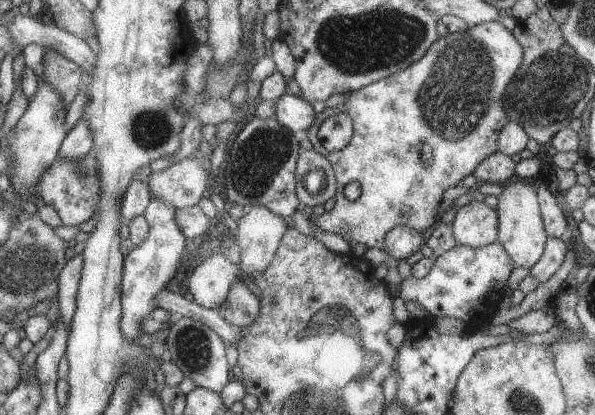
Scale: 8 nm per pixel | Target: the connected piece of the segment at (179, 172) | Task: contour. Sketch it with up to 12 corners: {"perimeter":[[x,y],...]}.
{"perimeter":[[198,156],[150,172],[150,198],[179,209],[207,195]]}

